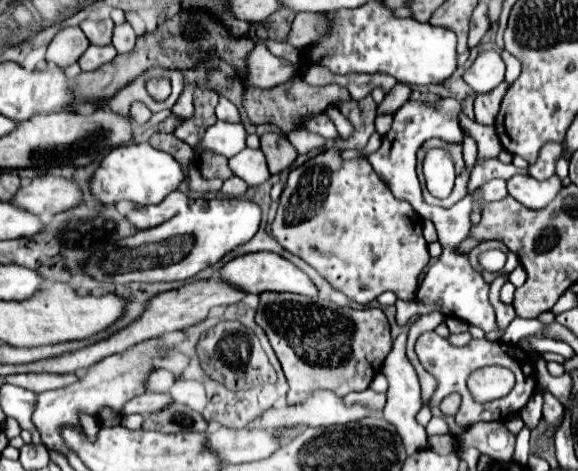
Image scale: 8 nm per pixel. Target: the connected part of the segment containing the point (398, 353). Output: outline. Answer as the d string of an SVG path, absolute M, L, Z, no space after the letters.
M401 333L397 336L397 340L393 342L393 350L389 352L389 356L385 358L383 368L381 368L381 372L387 376L387 382L389 382L387 404L385 404L385 408L383 408L383 416L387 418L387 422L391 422L391 424L399 430L399 434L401 434L401 438L403 438L403 444L407 446L407 454L415 454L415 450L427 448L427 432L425 432L425 428L415 420L417 412L419 412L421 406L423 406L423 400L421 400L421 388L419 388L417 374L415 374L411 362L407 360L406 342L407 333Z

